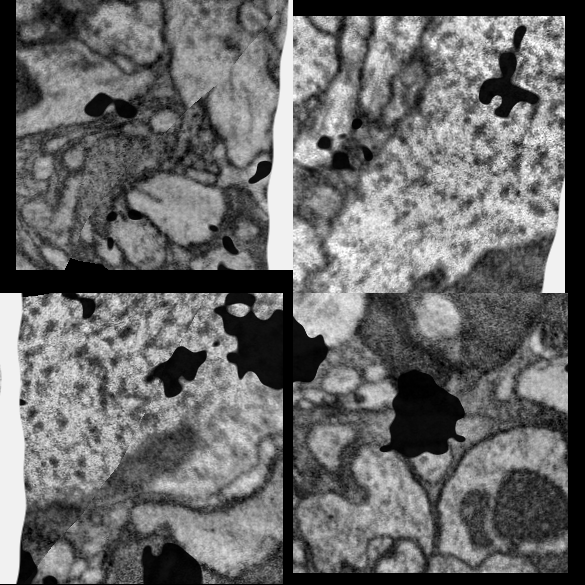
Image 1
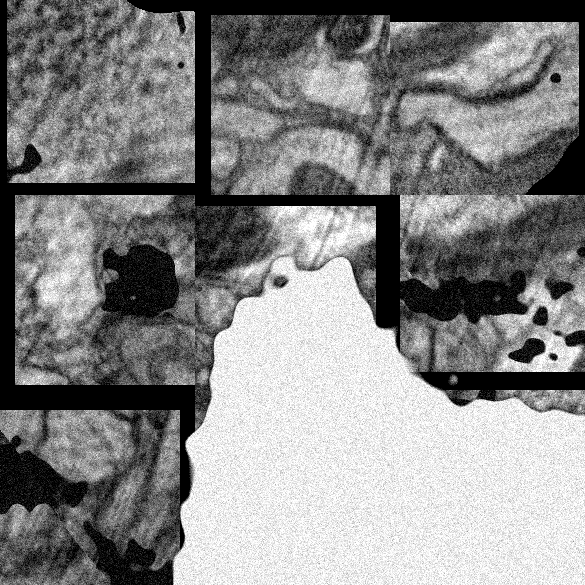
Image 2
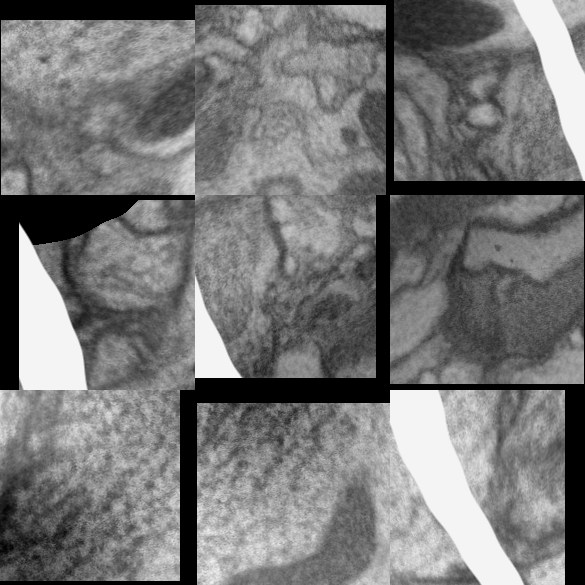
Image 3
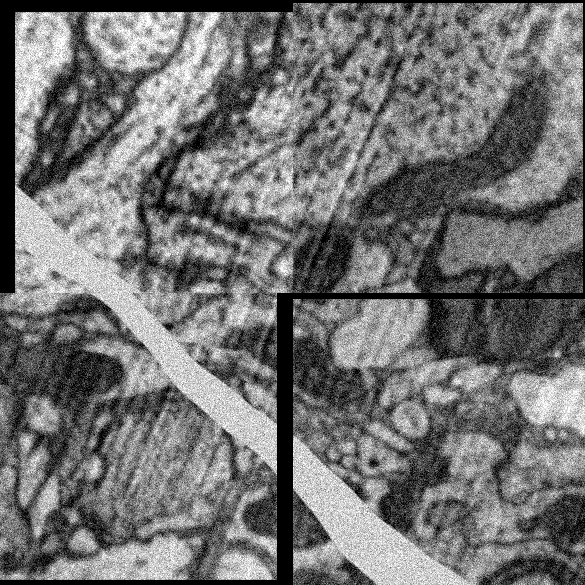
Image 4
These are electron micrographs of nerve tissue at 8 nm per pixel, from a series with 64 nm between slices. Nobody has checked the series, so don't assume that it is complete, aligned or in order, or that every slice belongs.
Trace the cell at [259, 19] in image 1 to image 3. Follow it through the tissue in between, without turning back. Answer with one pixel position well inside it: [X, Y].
[98, 157]

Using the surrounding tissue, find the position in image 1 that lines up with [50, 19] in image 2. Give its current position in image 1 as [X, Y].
[76, 311]

